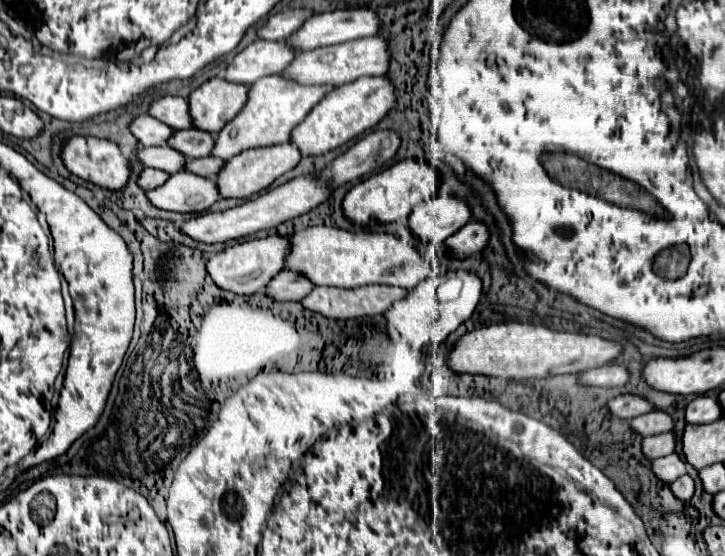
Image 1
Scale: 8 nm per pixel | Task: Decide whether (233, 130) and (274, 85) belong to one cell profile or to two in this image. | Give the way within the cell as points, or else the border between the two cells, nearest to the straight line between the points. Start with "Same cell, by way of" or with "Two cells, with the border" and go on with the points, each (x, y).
Same cell, by way of (255, 122)

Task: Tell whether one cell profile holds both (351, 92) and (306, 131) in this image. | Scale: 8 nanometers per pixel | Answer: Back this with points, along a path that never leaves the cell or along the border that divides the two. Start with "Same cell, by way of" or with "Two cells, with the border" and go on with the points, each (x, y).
Same cell, by way of (314, 114)

